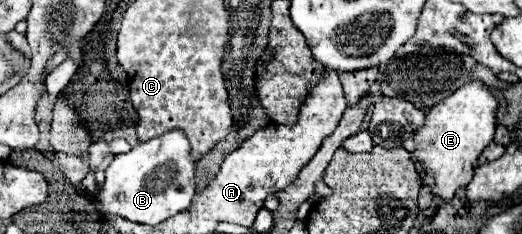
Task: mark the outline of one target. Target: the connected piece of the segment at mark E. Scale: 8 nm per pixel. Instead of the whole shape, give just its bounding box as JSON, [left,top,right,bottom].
[413,82,497,202]

